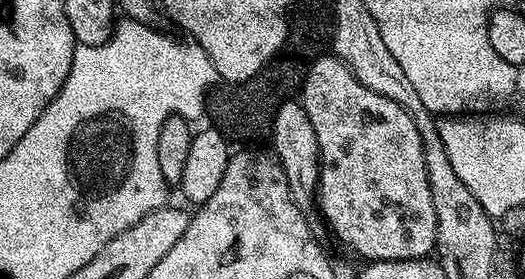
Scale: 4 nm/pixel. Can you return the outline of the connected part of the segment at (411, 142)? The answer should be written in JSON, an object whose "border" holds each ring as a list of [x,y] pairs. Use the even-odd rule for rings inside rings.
{"border":[[[321,56],[312,63],[308,69],[308,75],[304,81],[302,91],[302,105],[306,116],[310,116],[310,128],[314,128],[314,136],[318,140],[320,149],[320,182],[316,185],[316,202],[320,214],[328,221],[332,234],[352,254],[364,258],[365,263],[369,262],[401,262],[402,260],[414,260],[415,258],[429,257],[436,248],[436,217],[434,216],[434,200],[430,196],[430,180],[426,176],[426,156],[422,136],[418,134],[418,128],[406,108],[395,103],[394,100],[380,96],[376,92],[359,82],[354,72],[335,56]]]}

